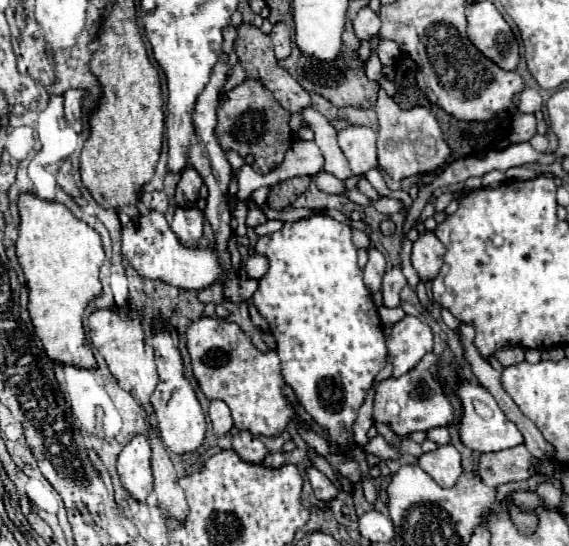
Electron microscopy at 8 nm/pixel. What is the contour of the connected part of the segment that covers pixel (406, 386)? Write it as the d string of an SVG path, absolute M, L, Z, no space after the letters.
M428 353L424 359L406 375L386 379L378 383L374 393L374 421L390 425L390 429L404 437L414 431L430 431L434 427L446 427L454 419L454 407L446 399L438 381L438 355Z

